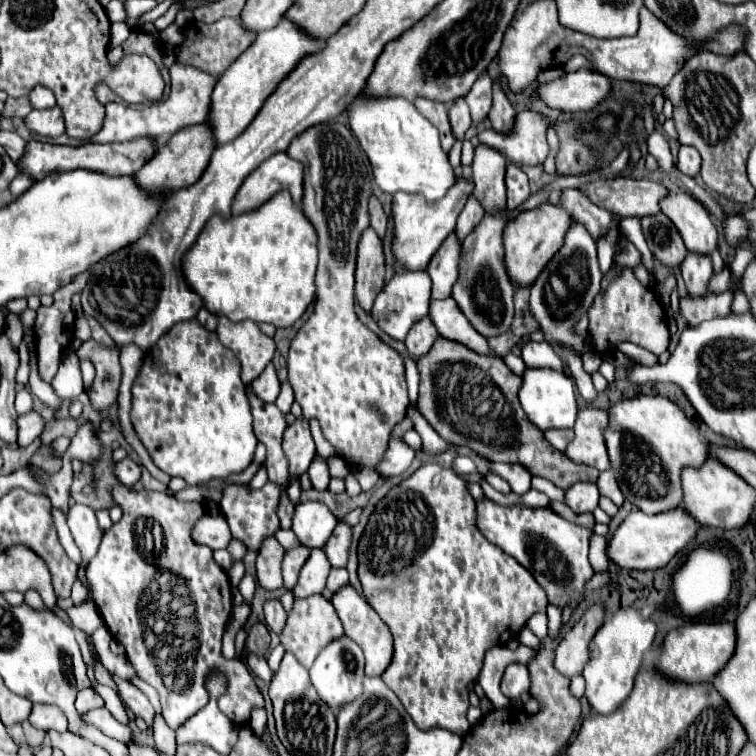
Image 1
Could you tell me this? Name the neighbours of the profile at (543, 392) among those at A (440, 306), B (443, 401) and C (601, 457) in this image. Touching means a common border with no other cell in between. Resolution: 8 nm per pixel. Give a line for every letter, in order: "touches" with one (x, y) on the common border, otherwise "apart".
A: apart
B: touches (523, 408)
C: touches (576, 416)

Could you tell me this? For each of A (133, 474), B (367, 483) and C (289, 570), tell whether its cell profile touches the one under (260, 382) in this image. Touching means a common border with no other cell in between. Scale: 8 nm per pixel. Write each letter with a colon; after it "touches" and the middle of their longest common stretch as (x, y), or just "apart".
A: apart
B: apart
C: apart

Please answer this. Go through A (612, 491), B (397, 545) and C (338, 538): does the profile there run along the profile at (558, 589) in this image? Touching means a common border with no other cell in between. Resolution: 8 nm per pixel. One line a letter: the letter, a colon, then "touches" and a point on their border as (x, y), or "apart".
A: apart
B: touches (509, 554)
C: apart

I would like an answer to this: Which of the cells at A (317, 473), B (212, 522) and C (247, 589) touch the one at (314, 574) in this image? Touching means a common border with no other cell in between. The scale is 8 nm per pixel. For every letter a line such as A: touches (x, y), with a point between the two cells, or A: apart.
A: apart
B: apart
C: apart

